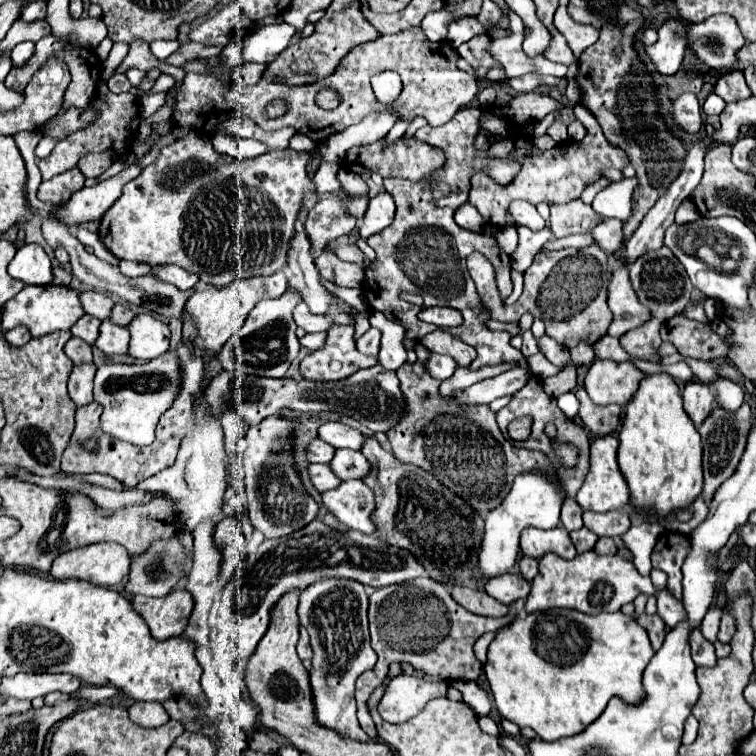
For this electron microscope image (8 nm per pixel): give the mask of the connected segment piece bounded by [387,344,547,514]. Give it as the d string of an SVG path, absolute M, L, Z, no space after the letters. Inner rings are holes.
M417 344L417 362L405 362L397 370L407 408L401 422L387 432L389 444L397 460L417 464L431 472L447 488L463 496L477 512L491 512L511 490L515 474L547 468L547 456L543 456L541 450L517 448L507 442L499 426L495 426L495 412L487 404L451 404L455 392L451 396L441 396L441 380L435 380L425 368L429 356L431 352L423 344Z

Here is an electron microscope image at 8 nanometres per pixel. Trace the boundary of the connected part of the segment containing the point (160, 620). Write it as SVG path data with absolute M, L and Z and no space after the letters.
M175 590L171 592L171 596L167 596L167 600L135 596L131 604L135 612L143 616L155 640L169 640L181 636L193 610L193 600L187 590Z

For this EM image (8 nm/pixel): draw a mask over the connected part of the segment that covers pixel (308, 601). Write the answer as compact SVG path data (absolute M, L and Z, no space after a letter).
M321 580L319 584L311 584L299 596L299 620L307 628L313 648L309 684L315 700L315 722L335 730L341 738L365 742L367 734L357 722L355 680L377 662L369 640L365 586L349 580Z

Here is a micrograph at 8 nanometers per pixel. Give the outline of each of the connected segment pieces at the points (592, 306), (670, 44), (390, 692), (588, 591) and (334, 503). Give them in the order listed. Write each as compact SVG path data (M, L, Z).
M597 244L587 248L565 248L559 252L539 252L525 272L525 290L515 306L503 306L491 262L481 252L471 252L467 256L467 266L471 266L469 274L493 320L517 322L525 312L531 312L535 318L545 322L547 334L565 348L577 346L579 340L599 340L607 334L607 328L613 320L613 312L607 306L607 286L611 278L607 254Z
M673 16L667 18L665 24L659 28L659 40L653 46L645 48L649 60L655 64L657 74L673 76L681 68L685 48L683 48L683 40L679 40L679 36L673 34L675 24L679 22L681 22L679 18L673 18Z
M397 676L389 682L379 702L379 714L391 724L399 724L421 712L427 700L447 694L447 682L433 682L419 676Z
M595 552L577 554L573 560L559 558L557 554L545 554L539 558L539 574L531 582L531 594L527 598L525 610L547 610L547 608L575 608L587 614L617 612L623 604L633 602L639 594L655 596L659 616L673 628L677 622L685 620L685 608L667 588L653 586L649 576L641 576L627 556L599 556Z
M347 480L339 488L323 494L323 504L347 528L363 534L375 534L377 526L371 518L375 510L375 494L363 480Z

